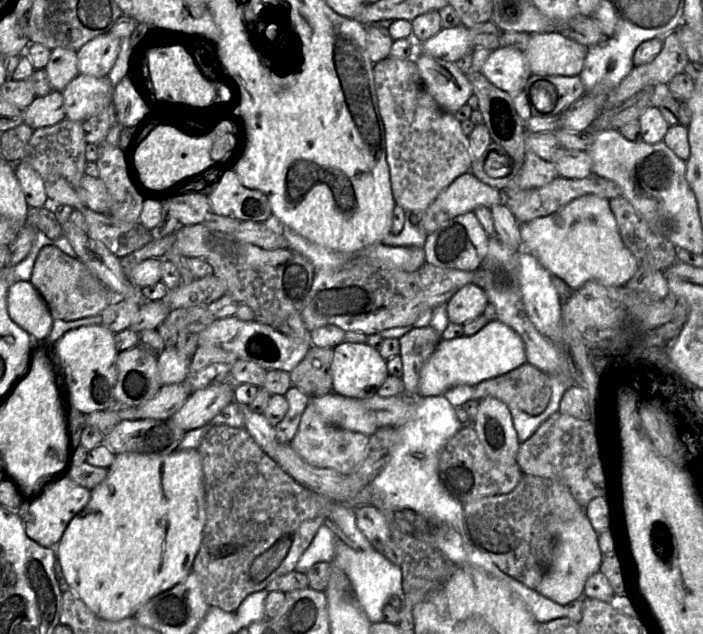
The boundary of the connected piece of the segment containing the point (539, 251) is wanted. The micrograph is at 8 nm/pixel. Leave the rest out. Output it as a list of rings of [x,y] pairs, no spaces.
[[[587,194],[572,200],[547,216],[521,223],[523,248],[535,255],[553,277],[562,279],[571,290],[588,281],[607,286],[625,286],[639,263],[624,244],[609,199]]]

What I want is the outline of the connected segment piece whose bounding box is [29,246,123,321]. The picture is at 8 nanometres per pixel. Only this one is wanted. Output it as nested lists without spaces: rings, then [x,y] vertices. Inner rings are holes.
[[[45,246],[40,250],[29,282],[47,304],[53,319],[72,321],[95,316],[108,305],[123,300],[104,285],[77,257],[71,257],[55,246]]]

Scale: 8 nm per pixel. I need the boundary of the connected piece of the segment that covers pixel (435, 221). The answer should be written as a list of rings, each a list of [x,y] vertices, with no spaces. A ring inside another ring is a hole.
[[[471,172],[462,174],[445,188],[423,212],[413,212],[410,222],[426,234],[445,225],[451,219],[474,212],[478,207],[491,208],[503,203],[503,193],[482,181]]]

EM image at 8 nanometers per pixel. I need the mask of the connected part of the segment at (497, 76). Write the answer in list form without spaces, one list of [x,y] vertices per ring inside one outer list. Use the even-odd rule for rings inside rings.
[[[512,47],[492,50],[481,72],[493,85],[510,94],[523,90],[531,75],[524,51]]]

